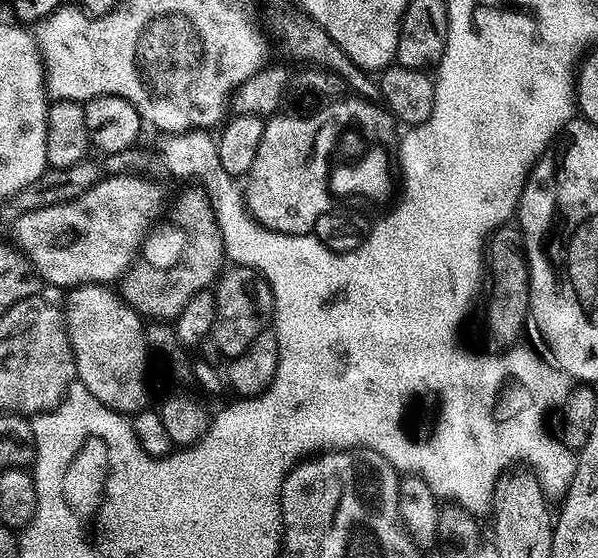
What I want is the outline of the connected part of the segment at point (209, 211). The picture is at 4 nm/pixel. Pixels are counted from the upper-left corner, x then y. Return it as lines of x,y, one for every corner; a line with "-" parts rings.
191,186
195,187
181,192
175,204
172,207
170,204
171,220
160,222
148,234
143,240
141,257
136,258
123,274
122,297
140,316
157,321
174,321
181,309
185,309
189,297
198,291
208,290
221,274
225,252
219,222
215,220
215,208
202,186

